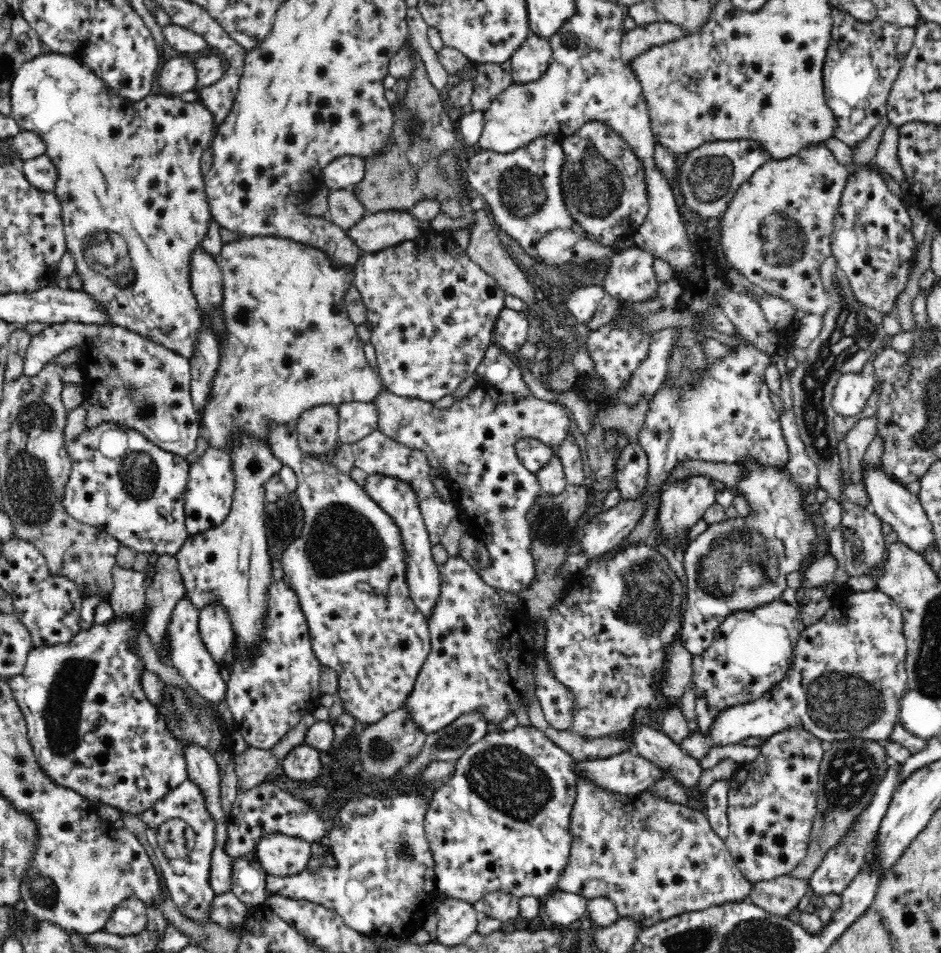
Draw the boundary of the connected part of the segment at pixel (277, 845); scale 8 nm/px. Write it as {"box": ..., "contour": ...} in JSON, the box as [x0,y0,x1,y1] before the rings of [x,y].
{"box":[255,834,312,876],"contour":[[[266,834],[262,836],[260,844],[257,846],[255,861],[261,864],[261,868],[273,876],[293,876],[302,872],[309,866],[310,860],[312,860],[311,844],[301,842],[296,837],[288,837],[283,834]]]}

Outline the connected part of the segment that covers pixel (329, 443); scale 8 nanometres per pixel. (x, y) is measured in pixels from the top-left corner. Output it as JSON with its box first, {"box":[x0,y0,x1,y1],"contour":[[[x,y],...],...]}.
{"box":[293,405,339,455],"contour":[[[331,405],[316,406],[293,423],[299,433],[302,450],[320,455],[332,450],[339,441],[339,414]]]}

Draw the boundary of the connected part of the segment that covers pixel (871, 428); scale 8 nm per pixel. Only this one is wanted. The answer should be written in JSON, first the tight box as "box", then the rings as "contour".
{"box":[846,414,878,484],"contour":[[[872,414],[869,418],[858,420],[846,434],[846,445],[849,452],[849,470],[852,484],[858,484],[861,480],[860,462],[865,456],[868,445],[878,434],[878,415]]]}

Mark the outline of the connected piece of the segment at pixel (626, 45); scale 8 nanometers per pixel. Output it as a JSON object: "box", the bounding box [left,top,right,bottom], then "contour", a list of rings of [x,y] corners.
{"box":[620,19,684,64],"contour":[[[662,19],[652,24],[626,30],[626,32],[623,32],[622,42],[620,42],[622,44],[620,46],[622,61],[627,64],[631,57],[644,52],[649,46],[677,39],[684,34],[683,29],[678,24],[666,22]]]}

